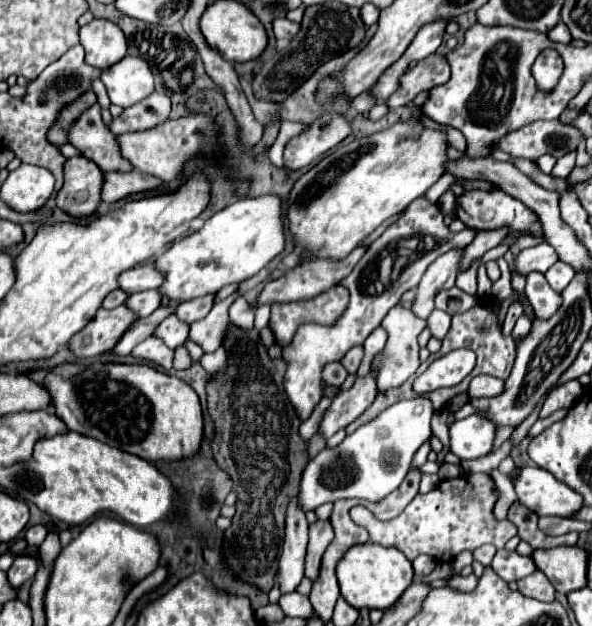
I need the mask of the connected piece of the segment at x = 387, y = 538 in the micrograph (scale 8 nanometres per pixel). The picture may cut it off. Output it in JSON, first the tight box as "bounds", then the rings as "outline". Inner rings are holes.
{"bounds":[349,473,517,561],"outline":[[[477,473],[441,481],[433,491],[425,495],[421,493],[415,495],[415,499],[405,507],[405,511],[391,521],[375,519],[363,505],[351,507],[349,515],[357,525],[369,531],[371,543],[397,547],[405,553],[409,561],[413,561],[421,553],[433,555],[437,561],[453,561],[455,555],[461,553],[463,549],[473,551],[485,543],[503,549],[505,543],[513,535],[517,535],[517,529],[511,521],[507,519],[497,521],[493,517],[495,501],[497,501],[495,481],[487,475]]]}

